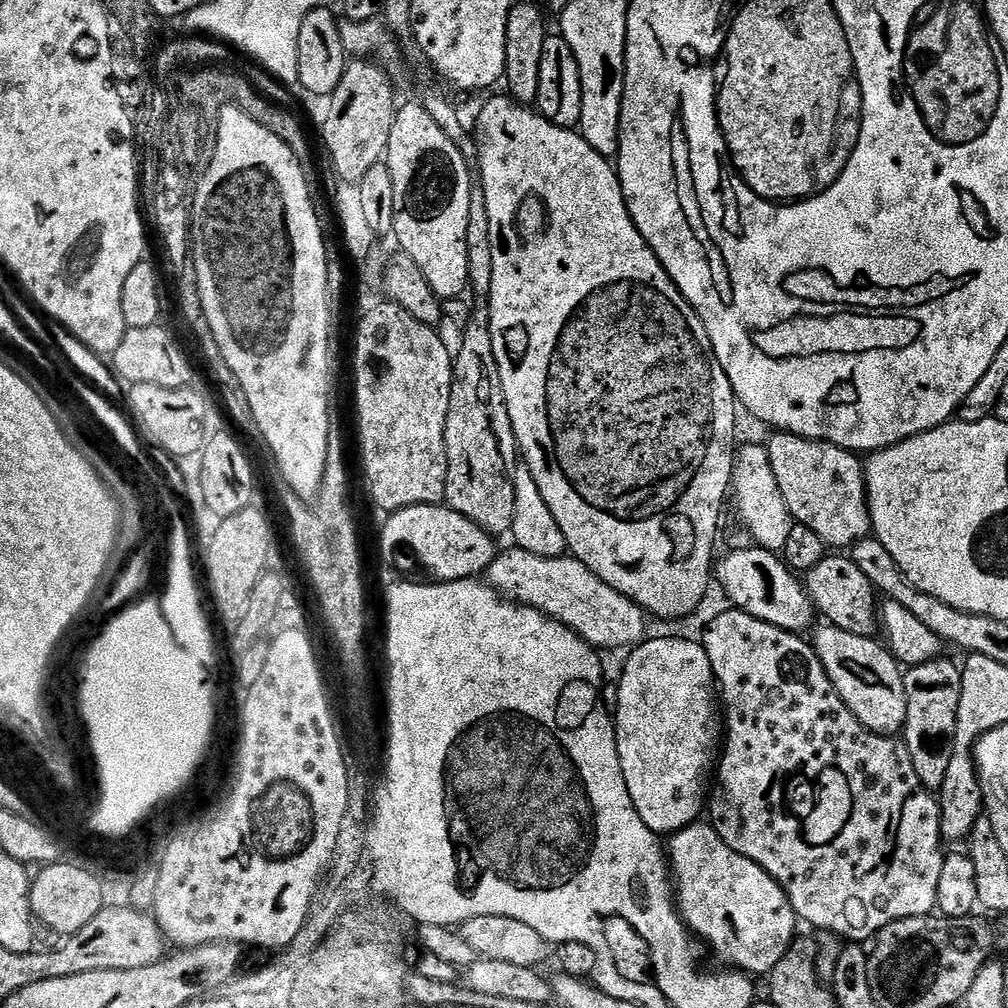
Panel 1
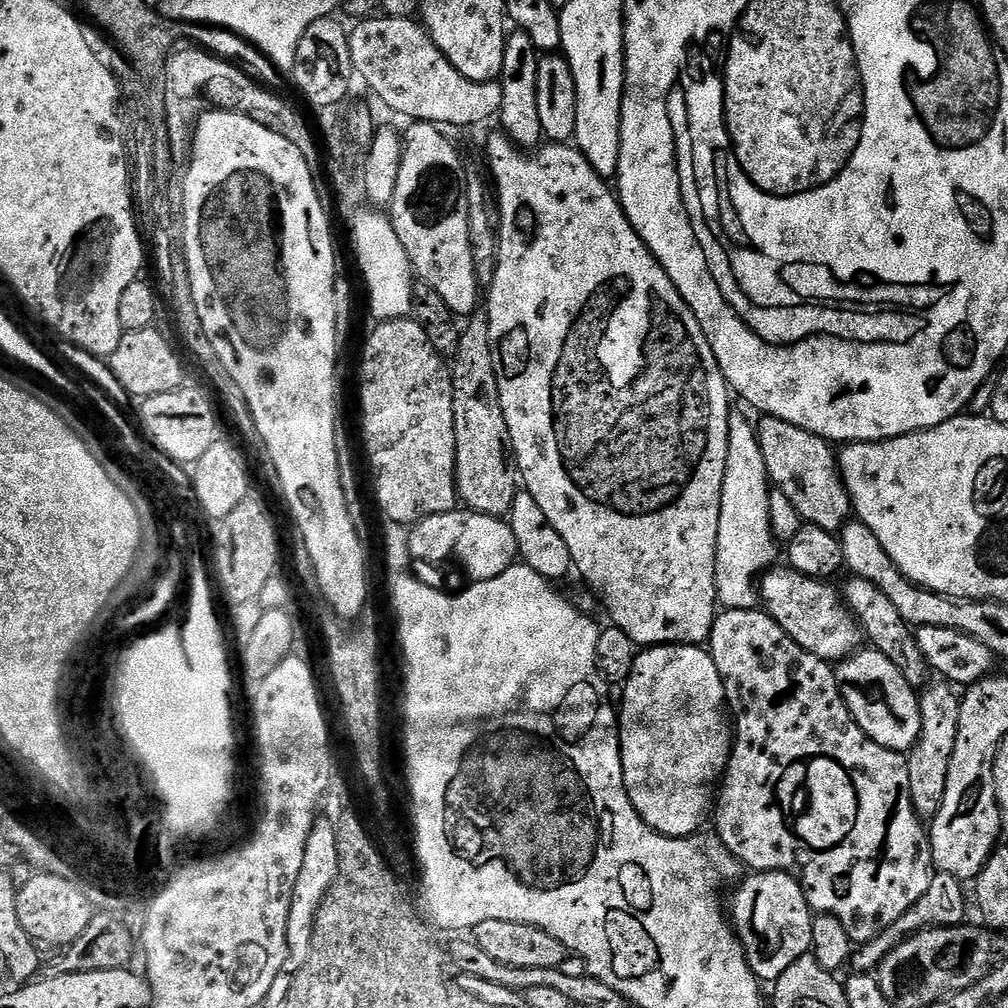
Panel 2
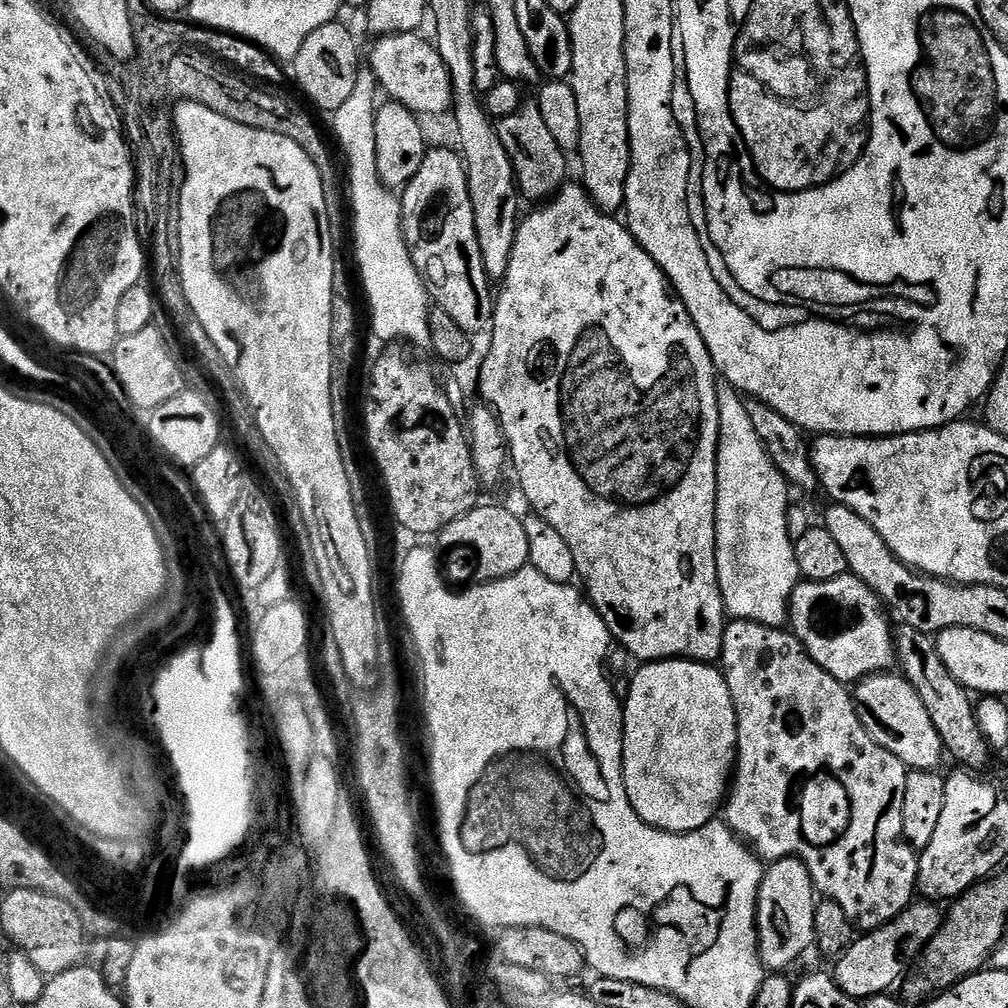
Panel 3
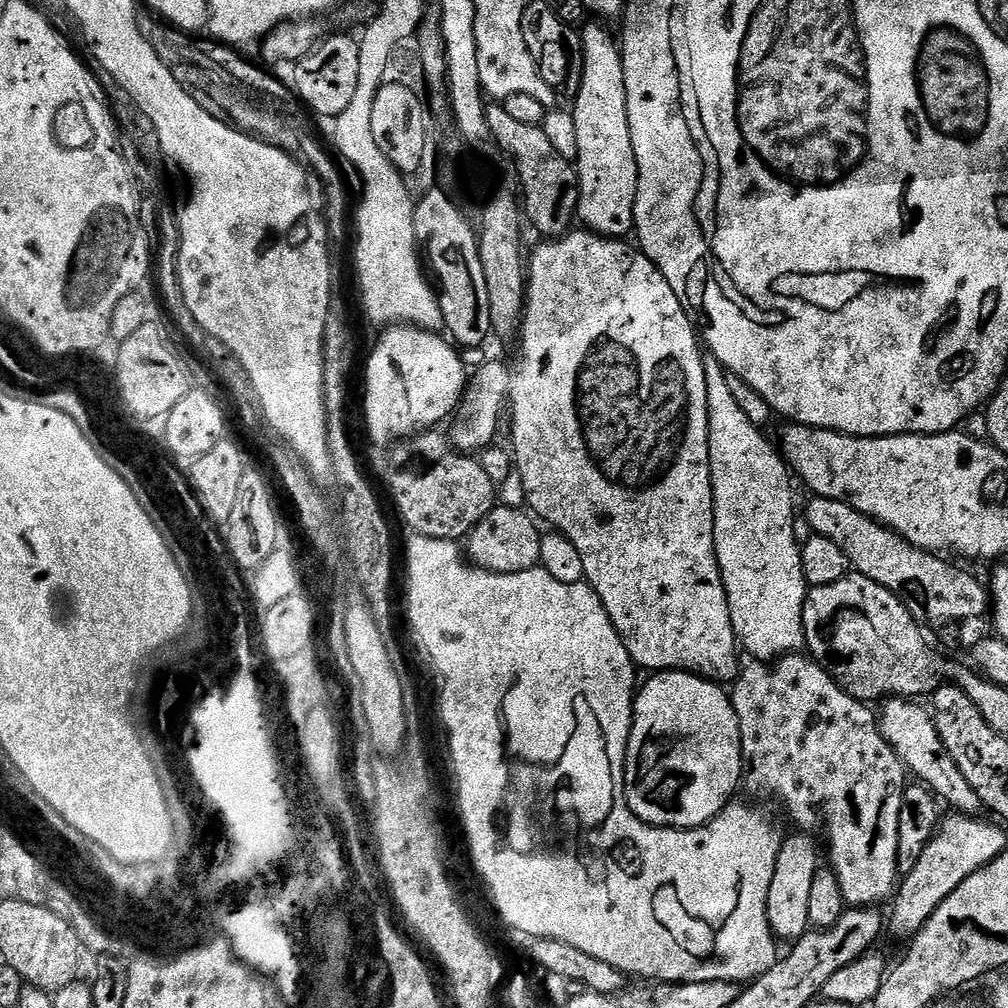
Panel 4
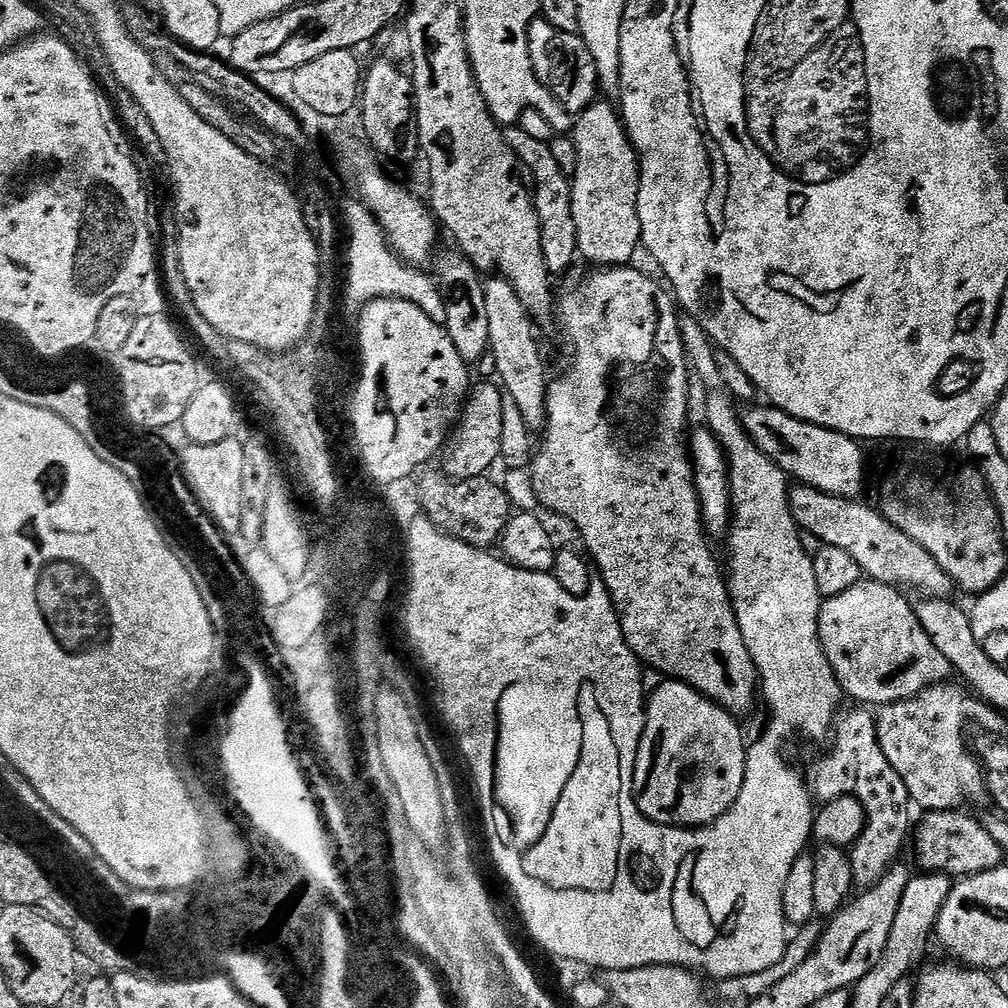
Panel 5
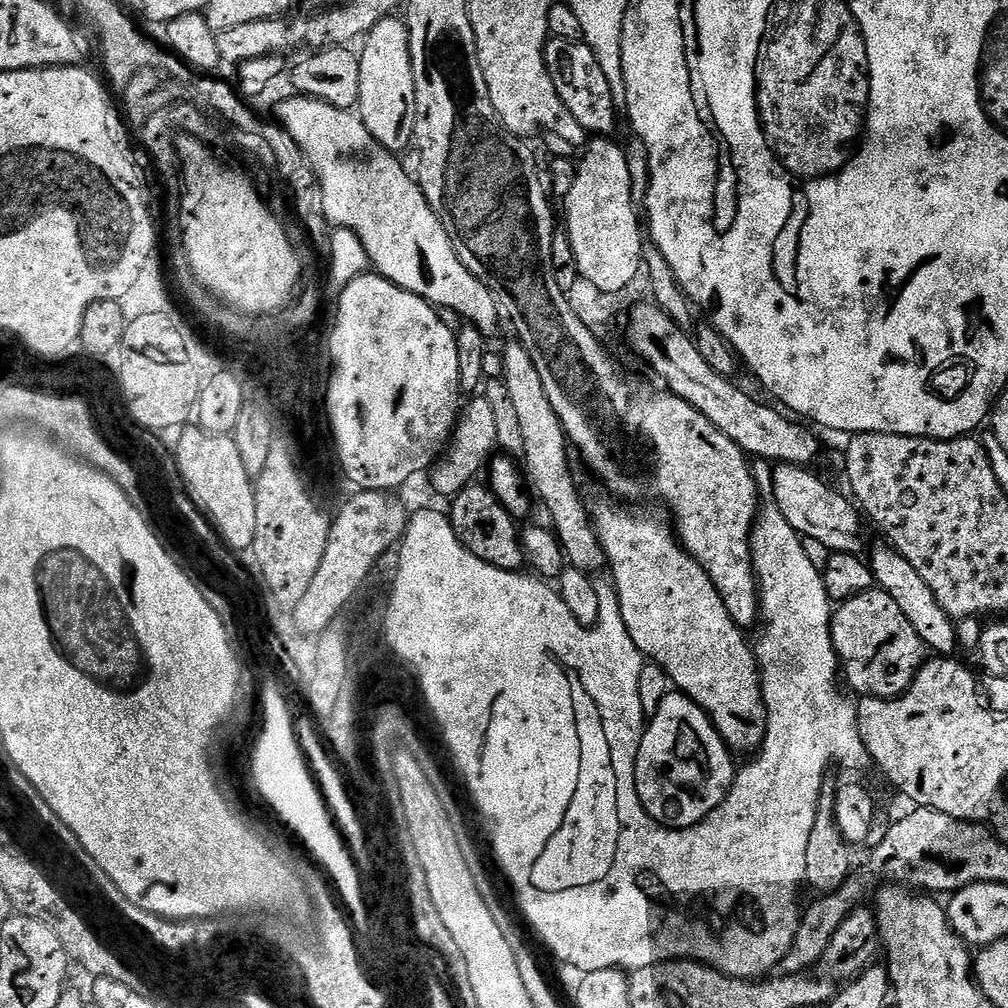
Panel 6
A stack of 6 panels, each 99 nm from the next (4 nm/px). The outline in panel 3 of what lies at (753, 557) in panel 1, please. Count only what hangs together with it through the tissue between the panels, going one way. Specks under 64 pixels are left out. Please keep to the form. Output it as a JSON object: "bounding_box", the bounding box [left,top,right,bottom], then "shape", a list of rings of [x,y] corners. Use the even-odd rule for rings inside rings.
{"bounding_box":[788,575,897,686],"shape":[[[854,575],[830,578],[830,582],[804,580],[797,584],[788,600],[788,624],[792,635],[800,639],[810,658],[814,658],[826,674],[838,678],[845,686],[855,685],[868,676],[875,676],[877,672],[889,671],[897,663],[893,621],[880,597],[870,590],[870,586],[866,586],[866,582]]]}

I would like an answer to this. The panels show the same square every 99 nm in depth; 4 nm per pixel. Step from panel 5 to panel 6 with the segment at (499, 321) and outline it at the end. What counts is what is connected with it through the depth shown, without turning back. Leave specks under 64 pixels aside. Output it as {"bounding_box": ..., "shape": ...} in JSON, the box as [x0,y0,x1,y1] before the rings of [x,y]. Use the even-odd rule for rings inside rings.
{"bounding_box":[502,342,606,570],"shape":[[[511,342],[512,344],[508,344],[505,348],[502,348],[502,355],[504,358],[504,374],[503,374],[503,382],[506,386],[506,389],[510,390],[511,399],[514,402],[515,409],[518,410],[519,415],[519,426],[522,429],[523,441],[525,442],[525,452],[522,457],[523,467],[526,469],[527,479],[530,481],[531,487],[534,489],[536,487],[536,492],[540,495],[540,500],[542,503],[548,507],[548,512],[552,515],[552,521],[550,521],[551,527],[554,529],[557,538],[560,540],[560,544],[564,547],[564,554],[567,560],[567,563],[574,568],[583,568],[585,570],[593,570],[592,568],[601,568],[605,567],[606,561],[604,559],[604,547],[600,545],[600,540],[596,536],[596,526],[592,523],[592,518],[590,515],[589,505],[584,505],[582,501],[580,501],[580,488],[576,485],[576,480],[572,477],[572,468],[568,465],[568,452],[570,453],[570,445],[568,442],[568,436],[564,433],[564,427],[562,426],[562,422],[558,418],[558,414],[554,414],[554,406],[550,406],[550,398],[546,395],[546,386],[542,386],[542,377],[538,374],[538,366],[534,366],[534,358],[530,358],[530,354],[519,342]]]}

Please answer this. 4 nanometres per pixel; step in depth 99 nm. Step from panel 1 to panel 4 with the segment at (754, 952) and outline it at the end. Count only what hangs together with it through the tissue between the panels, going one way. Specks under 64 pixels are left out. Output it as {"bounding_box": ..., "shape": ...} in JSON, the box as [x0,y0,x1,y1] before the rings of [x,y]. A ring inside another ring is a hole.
{"bounding_box":[768,834,822,942],"shape":[[[796,834],[783,841],[776,859],[774,882],[770,882],[768,899],[768,921],[772,933],[781,941],[795,942],[809,931],[808,915],[810,914],[810,882],[814,882],[816,869],[821,867],[822,860],[816,853],[816,844],[811,835]]]}

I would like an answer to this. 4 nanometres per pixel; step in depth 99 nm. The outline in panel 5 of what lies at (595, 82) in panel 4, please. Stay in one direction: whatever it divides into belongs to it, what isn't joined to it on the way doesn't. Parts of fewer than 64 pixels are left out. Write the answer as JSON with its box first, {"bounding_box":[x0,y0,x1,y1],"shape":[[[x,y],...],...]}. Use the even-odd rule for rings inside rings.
{"bounding_box":[570,102,641,266],"shape":[[[597,102],[591,104],[585,112],[575,117],[576,129],[570,132],[578,150],[576,169],[571,172],[572,209],[574,226],[578,234],[579,255],[584,256],[592,266],[624,266],[641,247],[640,223],[638,222],[638,186],[640,185],[640,162],[632,140],[628,136],[621,113],[611,103]]]}

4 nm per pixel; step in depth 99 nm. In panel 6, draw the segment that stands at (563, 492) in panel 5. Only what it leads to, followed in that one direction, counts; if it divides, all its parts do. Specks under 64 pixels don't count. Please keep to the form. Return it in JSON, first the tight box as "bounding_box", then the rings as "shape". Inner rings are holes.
{"bounding_box":[590,499,768,754],"shape":[[[611,499],[604,500],[597,508],[591,509],[590,515],[592,523],[596,526],[596,536],[600,540],[600,545],[604,547],[604,559],[606,561],[607,571],[612,571],[610,575],[611,583],[616,590],[616,597],[620,603],[622,610],[622,622],[626,622],[626,630],[630,634],[630,638],[634,638],[634,646],[638,646],[638,650],[649,661],[652,660],[658,667],[664,668],[664,672],[673,680],[675,687],[684,695],[689,696],[691,700],[697,704],[701,710],[712,719],[714,726],[718,730],[721,738],[728,743],[733,753],[748,752],[752,754],[759,749],[766,738],[766,730],[768,729],[768,711],[764,705],[764,695],[760,689],[760,665],[756,663],[756,653],[744,641],[745,633],[740,625],[734,622],[734,618],[730,618],[730,614],[726,610],[726,606],[722,602],[722,598],[718,594],[718,590],[714,586],[714,582],[710,582],[710,574],[706,574],[706,570],[695,560],[689,552],[684,549],[684,545],[679,543],[674,535],[674,528],[667,519],[659,520],[656,516],[635,516],[631,512],[631,507],[621,506],[619,503],[613,502]]]}

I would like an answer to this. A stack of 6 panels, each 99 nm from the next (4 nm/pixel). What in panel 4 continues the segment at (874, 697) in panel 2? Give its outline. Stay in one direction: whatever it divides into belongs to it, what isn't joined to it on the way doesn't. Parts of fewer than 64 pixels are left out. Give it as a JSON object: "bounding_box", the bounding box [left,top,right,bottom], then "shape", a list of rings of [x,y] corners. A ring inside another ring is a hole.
{"bounding_box":[878,698,982,817],"shape":[[[912,698],[885,699],[882,704],[884,709],[879,709],[878,712],[880,733],[898,754],[905,769],[911,775],[913,772],[917,776],[915,779],[925,788],[931,789],[944,804],[948,803],[952,807],[953,813],[979,817],[982,805],[978,794],[974,794],[970,782],[966,782],[966,778],[962,778],[962,770],[958,770],[954,758],[950,758],[938,730],[934,726],[931,711],[925,705],[923,708],[920,704],[923,703]]]}

